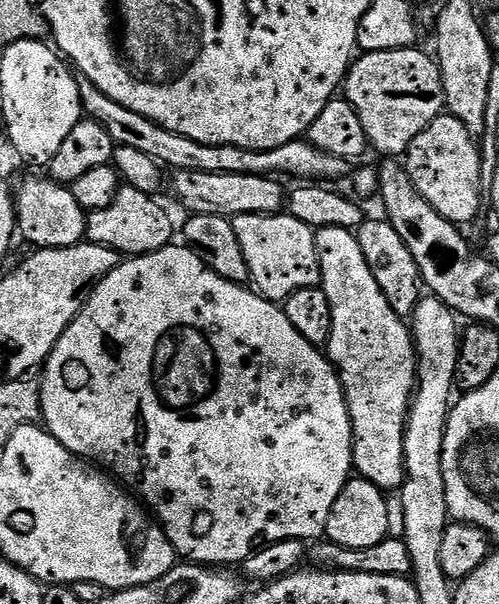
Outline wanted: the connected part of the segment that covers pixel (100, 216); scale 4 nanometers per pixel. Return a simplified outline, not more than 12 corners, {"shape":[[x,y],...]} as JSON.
{"shape":[[122,186],[88,212],[85,239],[121,257],[170,246],[173,219],[152,194]]}

